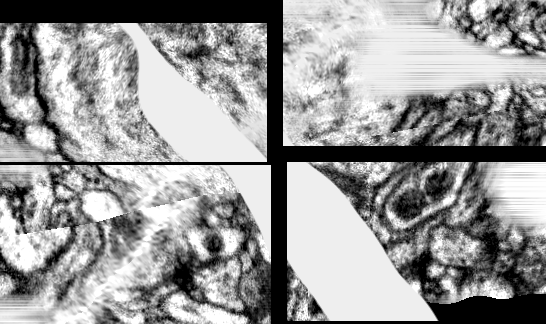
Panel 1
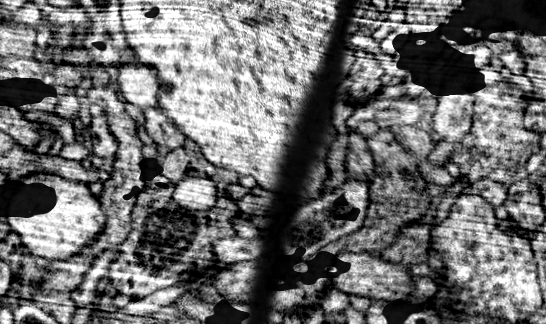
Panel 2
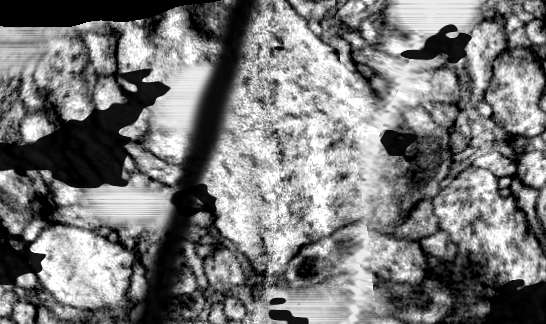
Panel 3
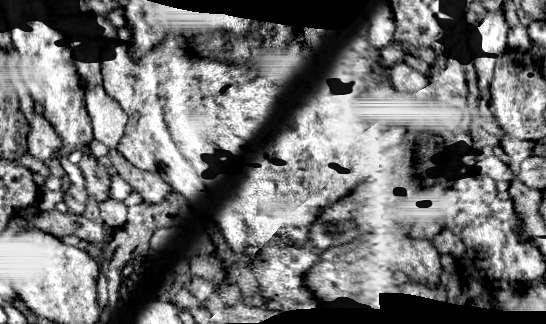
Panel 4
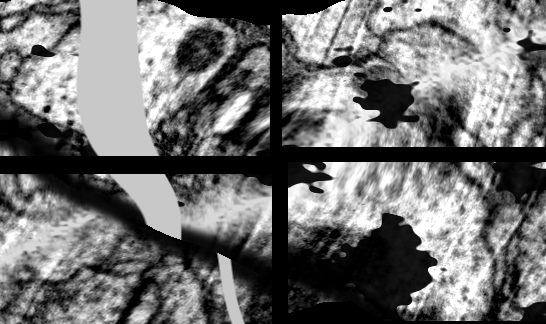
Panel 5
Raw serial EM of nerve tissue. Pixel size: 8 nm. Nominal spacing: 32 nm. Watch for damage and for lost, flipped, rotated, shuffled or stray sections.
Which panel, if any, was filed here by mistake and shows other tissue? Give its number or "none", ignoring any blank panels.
5

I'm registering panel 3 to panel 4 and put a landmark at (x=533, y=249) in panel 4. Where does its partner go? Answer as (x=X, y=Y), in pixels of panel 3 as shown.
(x=535, y=253)

